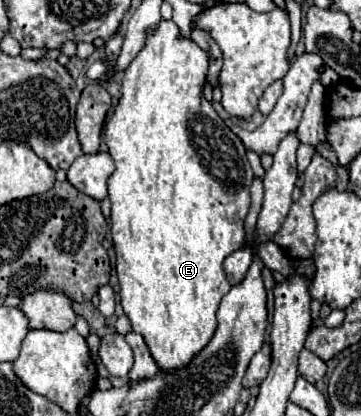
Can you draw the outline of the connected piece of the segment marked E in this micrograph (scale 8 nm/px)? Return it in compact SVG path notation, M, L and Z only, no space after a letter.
M160 20L156 28L146 30L144 48L126 68L120 102L104 130L104 140L116 166L108 178L108 198L112 202L110 222L116 248L120 304L130 318L132 330L144 336L152 358L166 370L186 366L192 356L210 342L216 330L216 310L230 290L222 268L226 256L248 246L268 270L276 270L284 276L292 274L284 250L272 242L254 244L252 238L246 236L244 218L250 208L254 172L240 138L228 130L212 106L200 106L206 72L208 54L194 40L184 38L172 20Z

